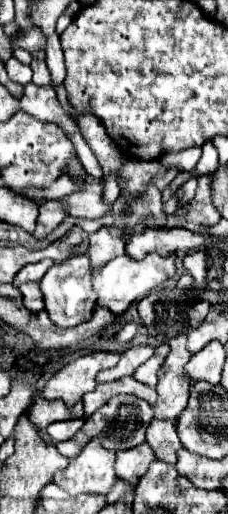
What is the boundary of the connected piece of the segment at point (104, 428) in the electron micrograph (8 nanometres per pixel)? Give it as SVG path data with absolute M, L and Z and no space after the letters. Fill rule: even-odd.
M114 396L114 398L110 398L110 402L106 406L102 406L90 418L86 418L84 426L76 432L76 436L70 438L70 440L66 440L66 442L54 442L52 438L48 438L48 434L42 428L36 428L36 430L38 430L38 436L46 444L54 444L62 456L74 458L74 456L80 454L80 450L92 438L100 438L102 440L102 446L106 446L110 450L128 450L128 448L134 448L134 446L142 444L144 442L146 428L148 428L148 424L150 424L152 418L154 418L152 406L146 400L140 400L136 396Z

